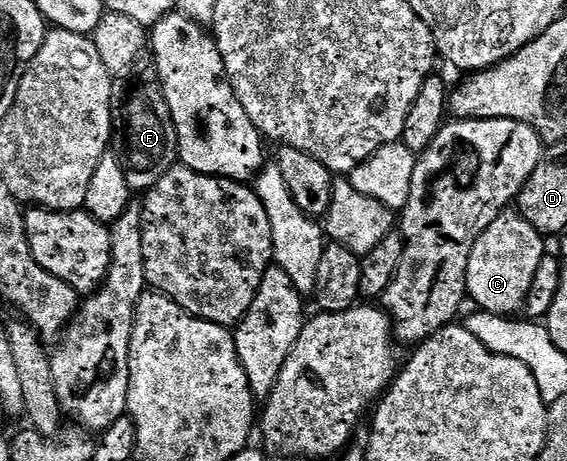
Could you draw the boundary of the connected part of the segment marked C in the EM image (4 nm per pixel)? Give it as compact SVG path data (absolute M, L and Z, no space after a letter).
M515 208L502 210L499 217L489 222L471 248L463 283L466 295L488 314L511 316L517 308L524 307L529 296L539 260L547 256L546 239Z

